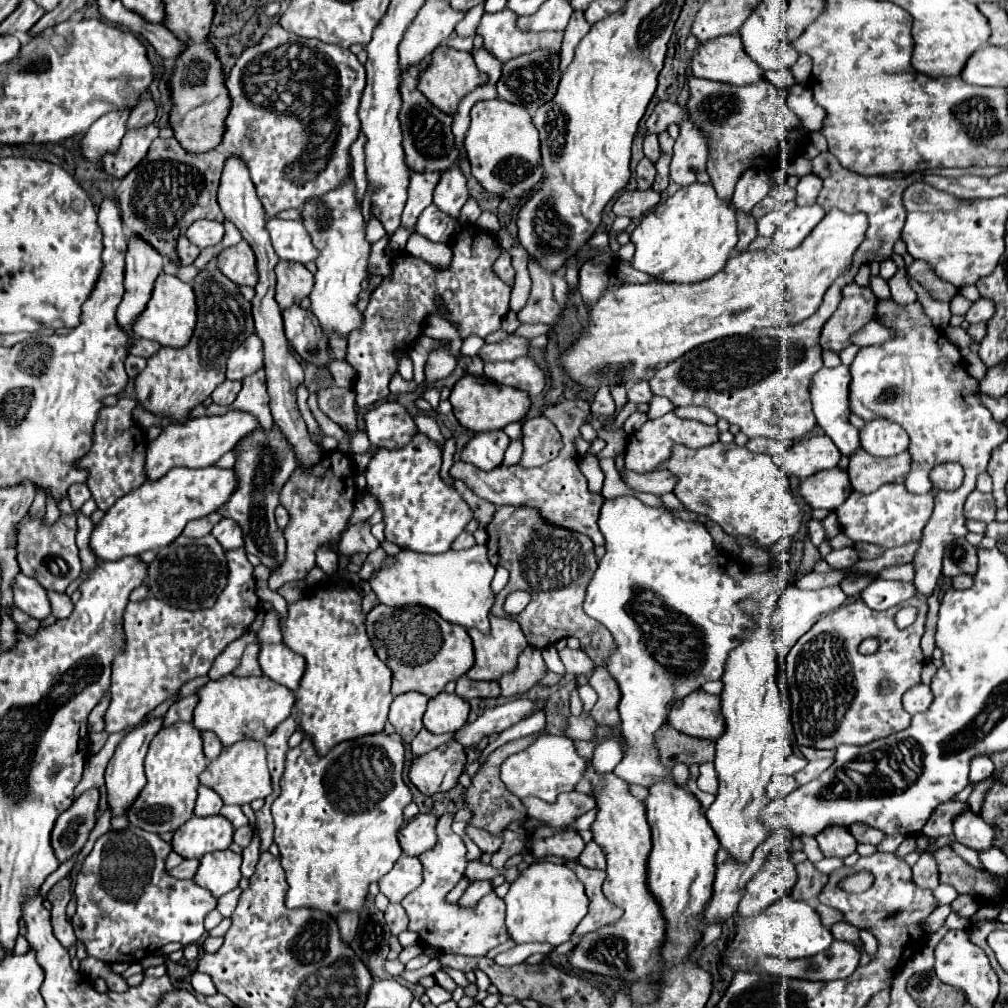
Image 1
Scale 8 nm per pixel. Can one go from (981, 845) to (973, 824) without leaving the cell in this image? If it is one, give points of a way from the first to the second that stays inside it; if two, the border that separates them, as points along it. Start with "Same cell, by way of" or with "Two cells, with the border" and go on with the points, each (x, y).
Same cell, by way of (983, 843)

